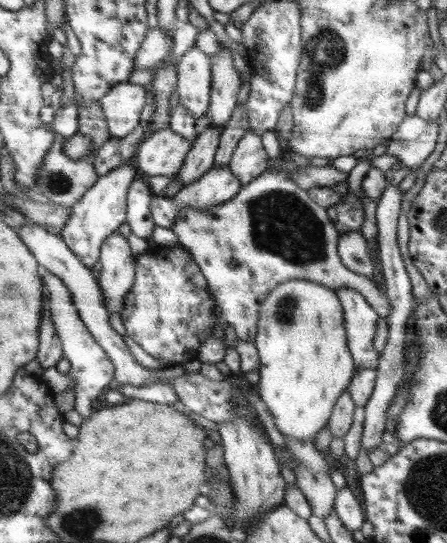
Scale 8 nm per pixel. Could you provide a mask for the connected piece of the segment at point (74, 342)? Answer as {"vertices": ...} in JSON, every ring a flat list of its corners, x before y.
{"vertices":[[42,270,42,282,47,293,47,307,51,313,51,321,55,325,55,331,61,339,62,357,65,357,71,364,71,378,75,382,75,405,74,409,86,421,95,411,93,401,102,394,102,390,110,387,111,381,114,380,116,367,110,360,106,350,98,343,98,340,90,333,84,321,81,321,81,315,74,305,73,294,64,281,51,272]]}

